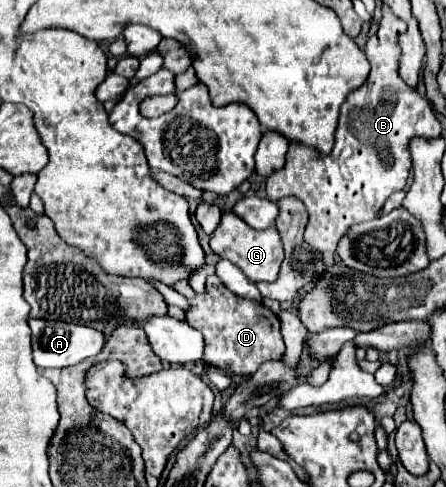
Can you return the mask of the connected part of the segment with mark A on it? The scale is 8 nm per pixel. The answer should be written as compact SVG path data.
M29 320L31 326L31 344L33 344L33 360L37 368L63 368L79 364L85 358L97 356L105 346L105 334L81 326L81 324L67 324L67 322L49 322L49 320Z

